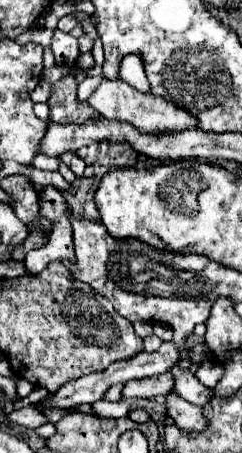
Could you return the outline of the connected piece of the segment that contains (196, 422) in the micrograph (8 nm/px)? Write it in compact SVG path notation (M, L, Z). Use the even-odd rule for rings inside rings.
M171 389L167 393L165 405L167 405L167 415L175 419L175 425L179 429L185 429L185 431L203 431L205 429L207 419L201 413L201 407L179 397L179 393L175 389Z

